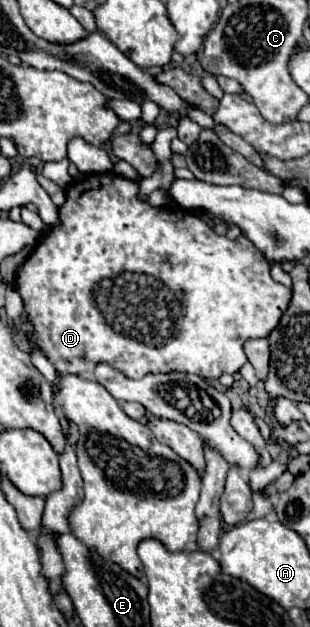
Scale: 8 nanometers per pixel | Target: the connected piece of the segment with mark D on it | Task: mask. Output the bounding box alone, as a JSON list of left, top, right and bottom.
[16,174,292,380]

